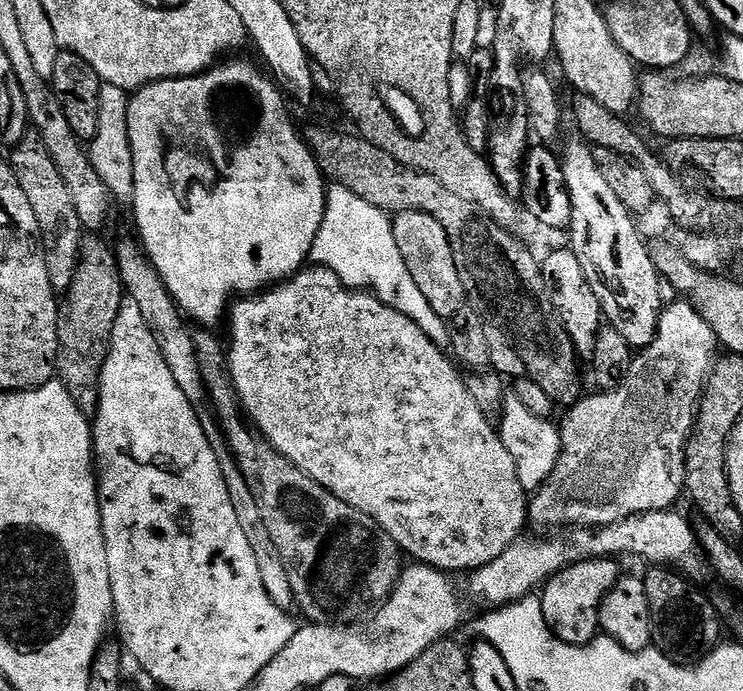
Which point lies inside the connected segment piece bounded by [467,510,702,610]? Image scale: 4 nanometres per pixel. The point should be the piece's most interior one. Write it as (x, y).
(664, 538)

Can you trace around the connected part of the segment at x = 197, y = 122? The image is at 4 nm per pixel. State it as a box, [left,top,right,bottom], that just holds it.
[128,58,326,326]

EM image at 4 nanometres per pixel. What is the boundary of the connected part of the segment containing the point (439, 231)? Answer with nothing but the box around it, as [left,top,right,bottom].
[391,209,466,322]

